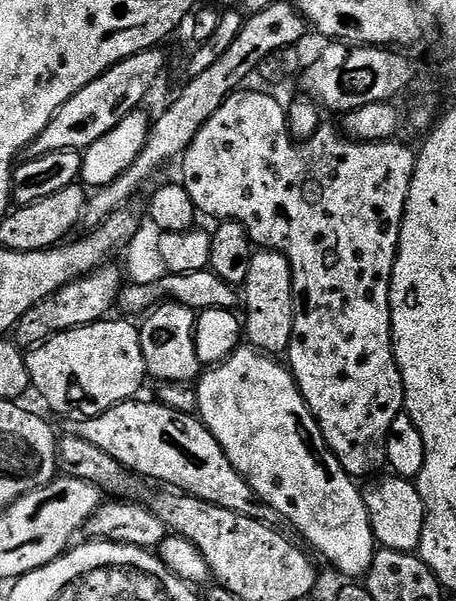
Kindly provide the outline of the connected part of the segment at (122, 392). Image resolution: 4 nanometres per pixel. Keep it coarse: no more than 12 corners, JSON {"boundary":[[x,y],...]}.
{"boundary":[[133,321],[93,322],[26,354],[58,414],[95,418],[147,381]]}

